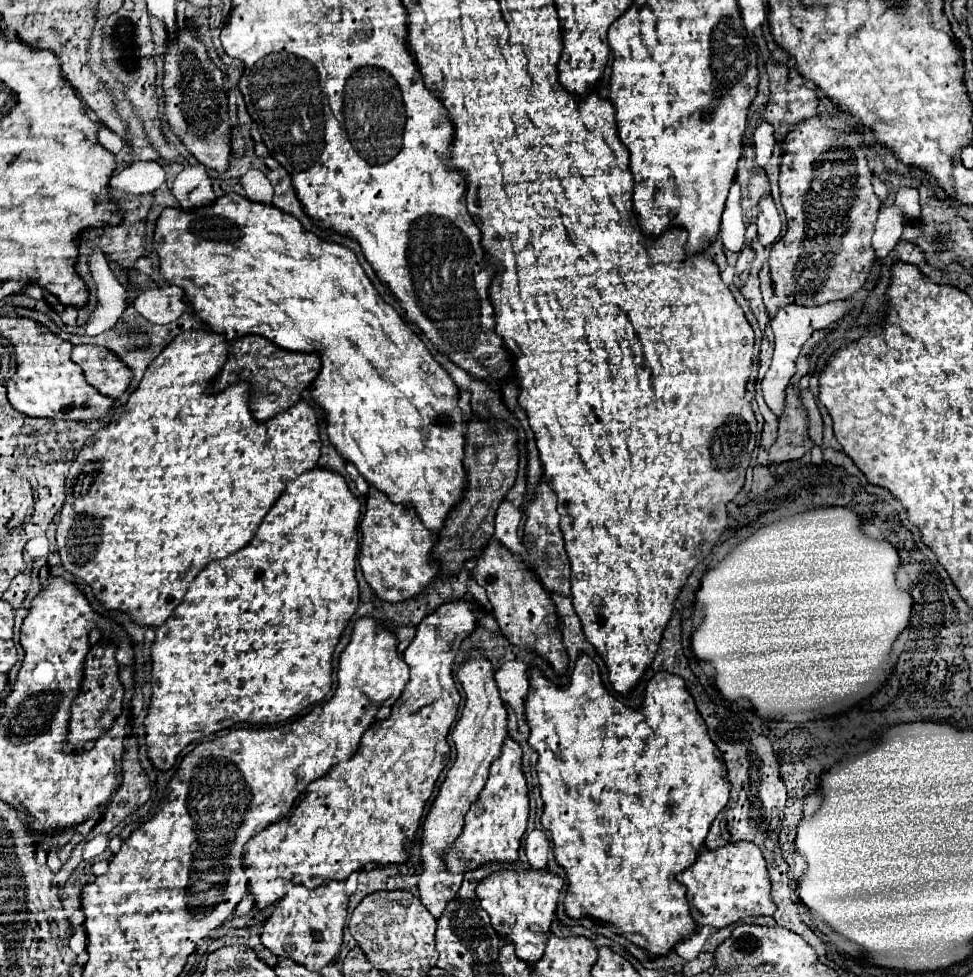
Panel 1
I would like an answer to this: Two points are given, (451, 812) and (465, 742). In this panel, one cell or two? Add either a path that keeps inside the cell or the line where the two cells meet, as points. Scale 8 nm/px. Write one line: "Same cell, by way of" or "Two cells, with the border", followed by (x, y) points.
Same cell, by way of (449, 805)

